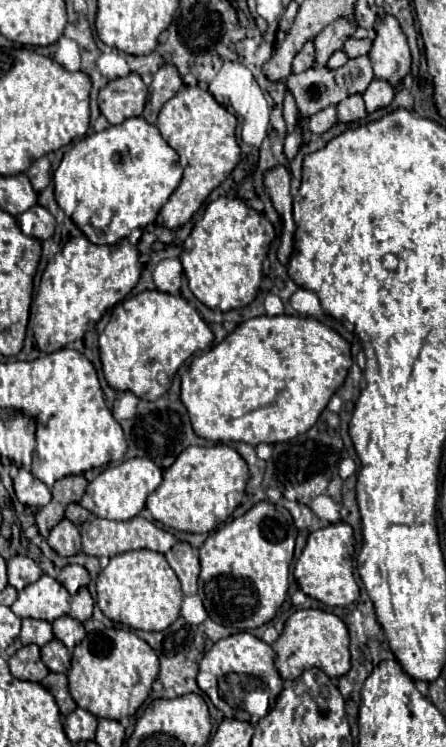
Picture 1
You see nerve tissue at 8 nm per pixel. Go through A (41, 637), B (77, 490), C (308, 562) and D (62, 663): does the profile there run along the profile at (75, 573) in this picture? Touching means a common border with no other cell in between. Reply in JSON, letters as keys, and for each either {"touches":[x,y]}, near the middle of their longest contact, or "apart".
{"A":"apart","B":"apart","C":"apart","D":"apart"}

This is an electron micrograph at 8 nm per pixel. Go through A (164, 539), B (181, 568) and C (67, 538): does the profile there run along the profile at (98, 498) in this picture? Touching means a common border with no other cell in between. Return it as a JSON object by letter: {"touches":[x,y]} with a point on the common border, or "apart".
{"A":{"touches":[114,519]},"B":"apart","C":"apart"}

